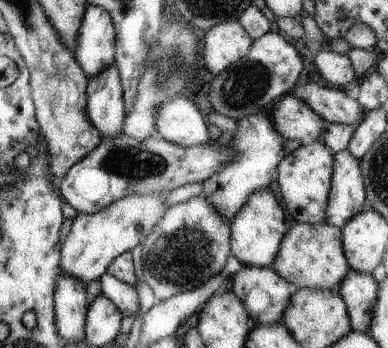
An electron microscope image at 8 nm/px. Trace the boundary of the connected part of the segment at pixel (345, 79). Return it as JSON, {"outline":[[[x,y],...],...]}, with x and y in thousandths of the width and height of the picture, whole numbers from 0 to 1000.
{"outline":[[[827,144],[809,161],[807,178],[832,221],[848,241],[884,253],[915,227],[915,195],[899,161],[861,152],[853,144]]]}

